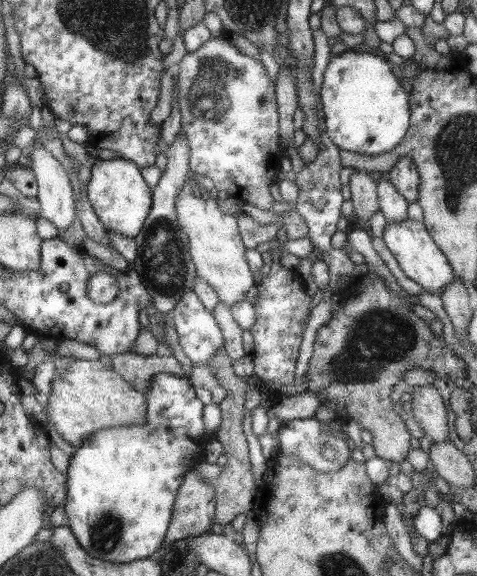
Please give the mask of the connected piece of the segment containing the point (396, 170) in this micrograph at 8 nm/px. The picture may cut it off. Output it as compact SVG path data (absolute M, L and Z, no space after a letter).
M408 155L400 158L398 163L389 170L389 181L408 203L418 202L421 175L418 173L414 158Z

